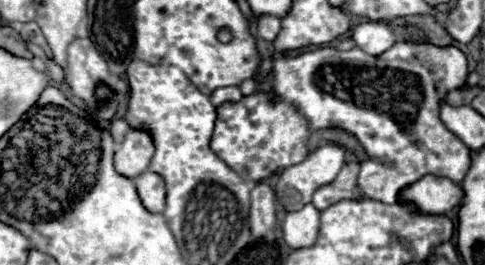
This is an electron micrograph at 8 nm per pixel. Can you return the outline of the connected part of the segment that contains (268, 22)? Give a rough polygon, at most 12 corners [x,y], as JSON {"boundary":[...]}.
{"boundary":[[258,17],[258,35],[274,41],[280,33],[278,17]]}

